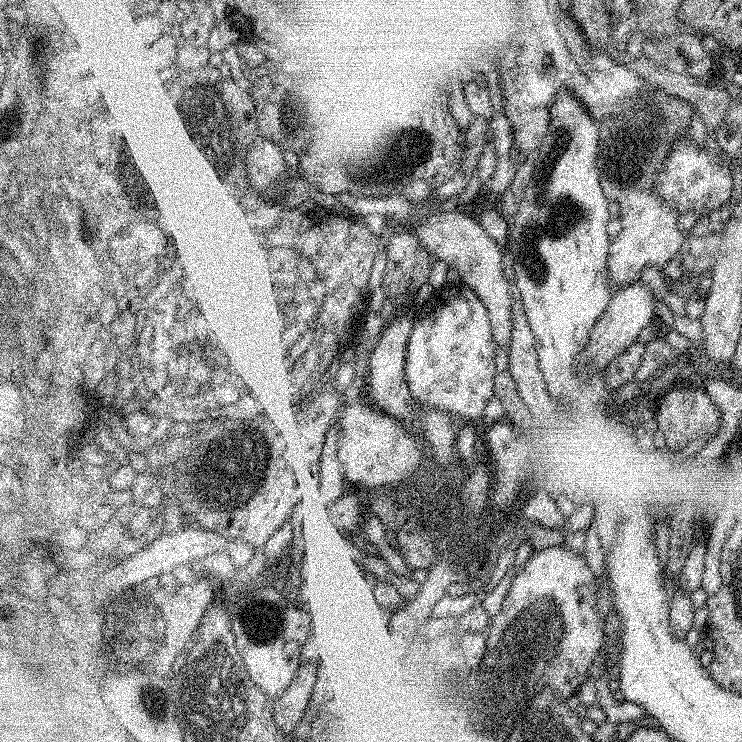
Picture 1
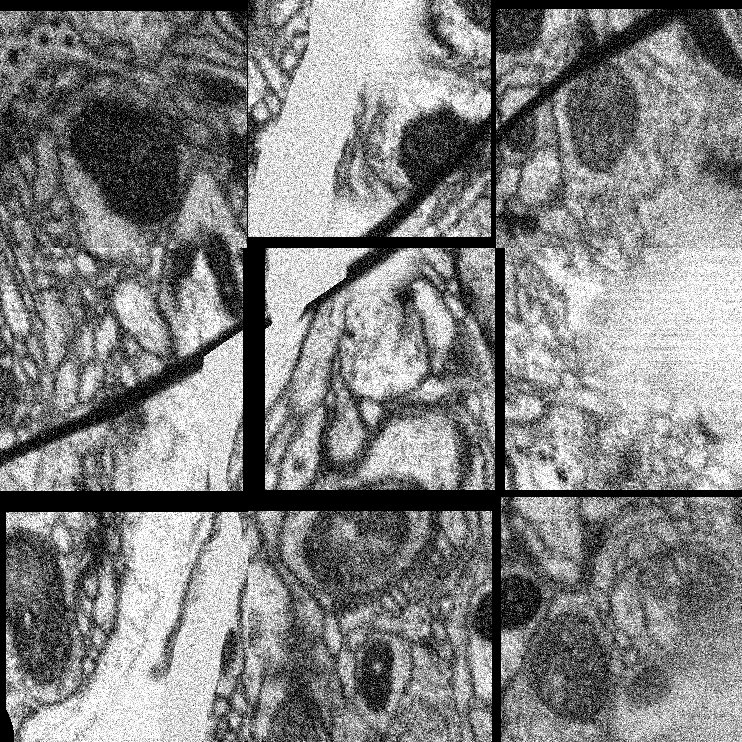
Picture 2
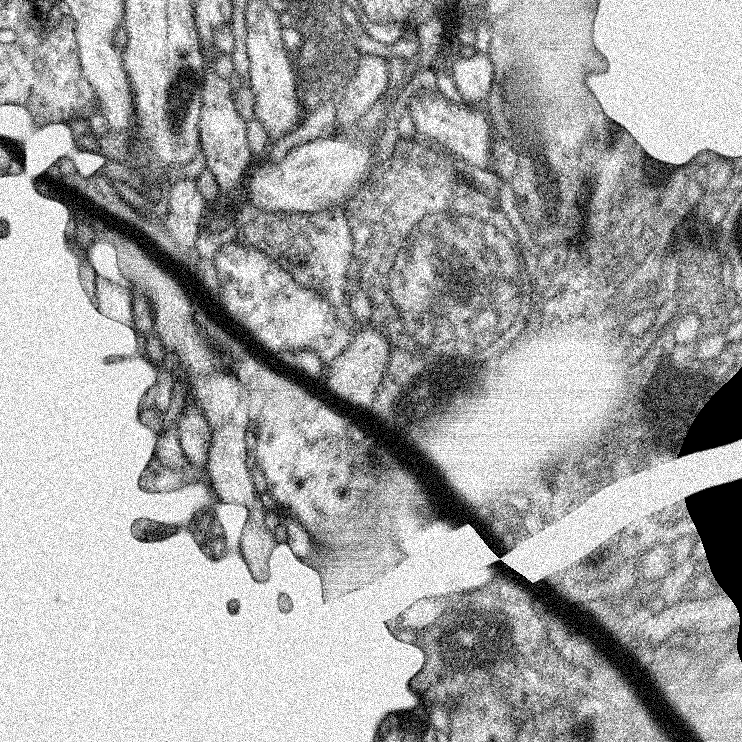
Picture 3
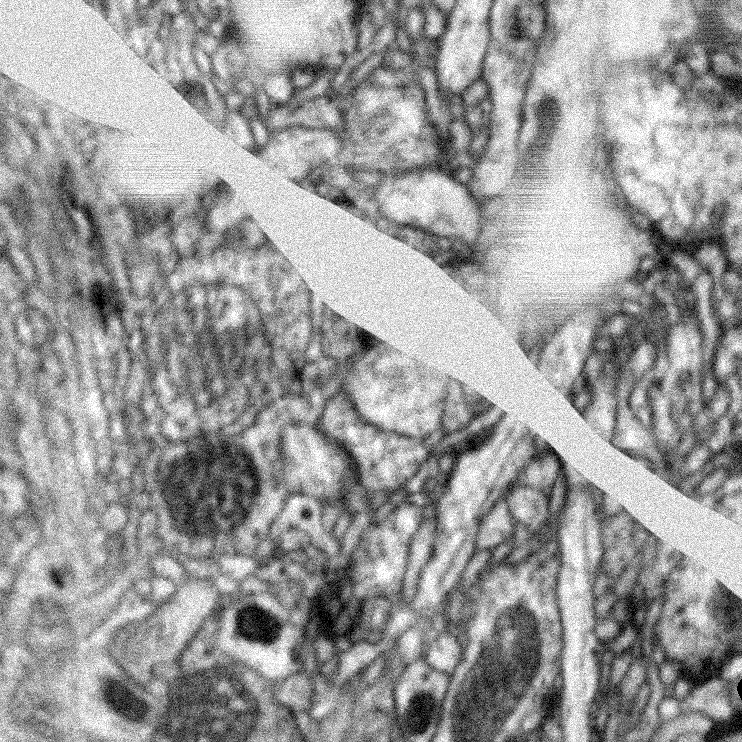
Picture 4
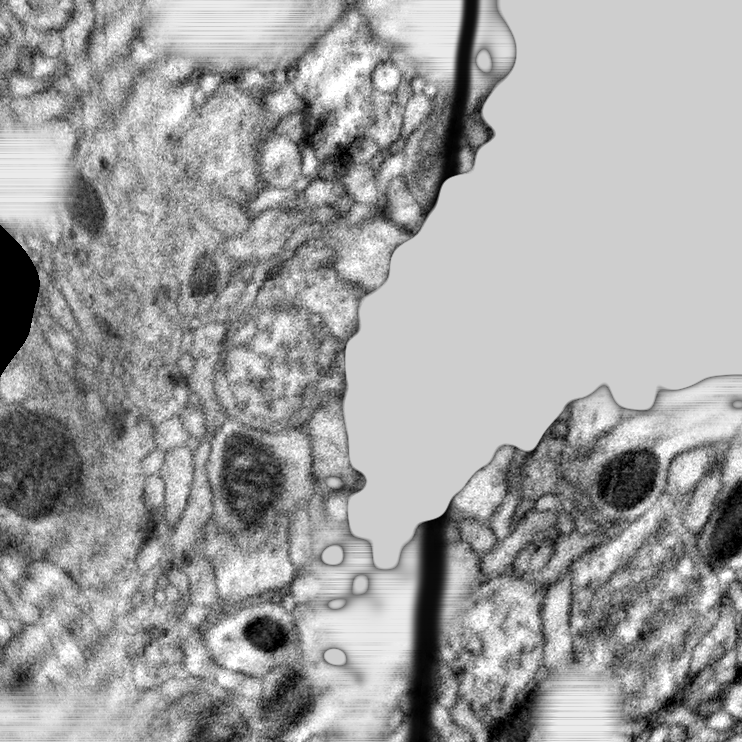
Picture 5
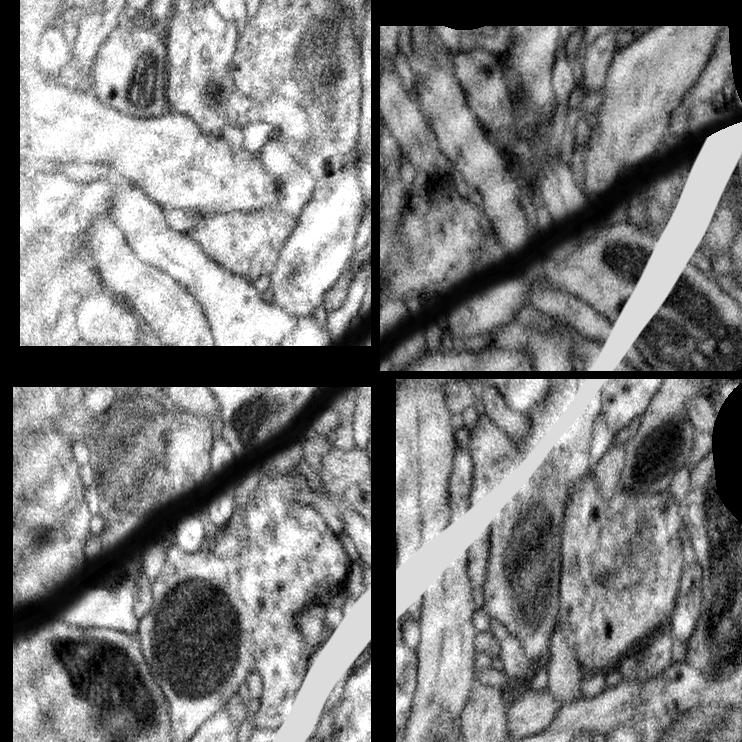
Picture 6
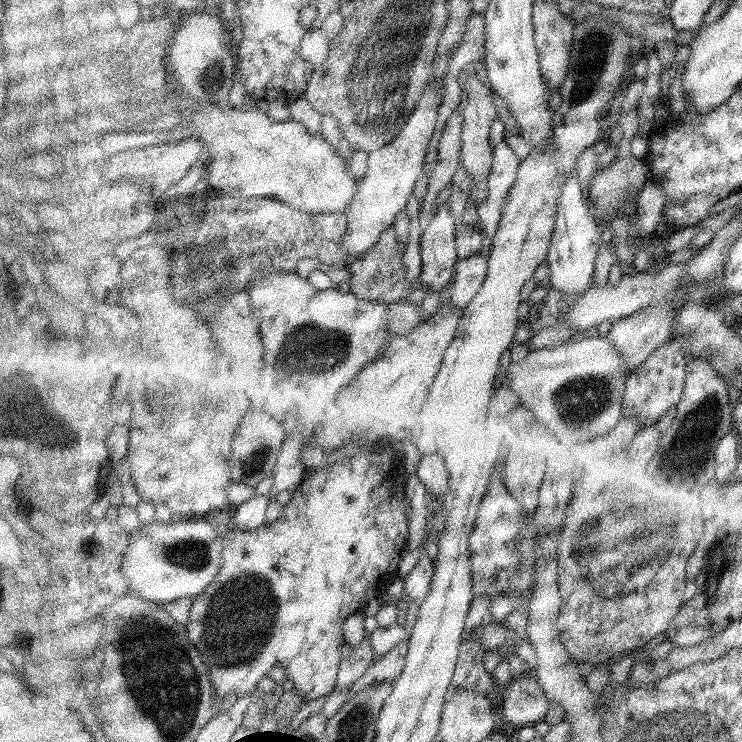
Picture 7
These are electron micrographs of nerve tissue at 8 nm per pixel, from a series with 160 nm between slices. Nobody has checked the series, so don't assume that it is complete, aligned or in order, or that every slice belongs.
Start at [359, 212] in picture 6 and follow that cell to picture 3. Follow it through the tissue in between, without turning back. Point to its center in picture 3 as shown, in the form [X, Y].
[270, 79]

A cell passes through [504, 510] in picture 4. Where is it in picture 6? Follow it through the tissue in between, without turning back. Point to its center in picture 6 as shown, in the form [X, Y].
[345, 468]

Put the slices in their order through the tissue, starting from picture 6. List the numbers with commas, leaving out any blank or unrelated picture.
6, 7, 5, 3, 4, 1, 2

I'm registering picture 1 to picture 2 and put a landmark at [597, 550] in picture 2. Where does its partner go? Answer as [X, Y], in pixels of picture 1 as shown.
[205, 581]

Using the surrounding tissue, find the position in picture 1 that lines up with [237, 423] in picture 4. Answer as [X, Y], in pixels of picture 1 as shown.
[247, 397]

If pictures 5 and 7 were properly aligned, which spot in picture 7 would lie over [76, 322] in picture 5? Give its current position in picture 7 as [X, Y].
[13, 241]

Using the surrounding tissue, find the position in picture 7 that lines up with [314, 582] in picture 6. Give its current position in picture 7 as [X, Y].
[360, 576]

